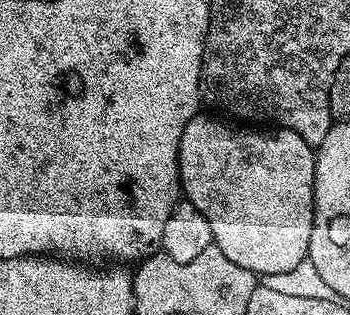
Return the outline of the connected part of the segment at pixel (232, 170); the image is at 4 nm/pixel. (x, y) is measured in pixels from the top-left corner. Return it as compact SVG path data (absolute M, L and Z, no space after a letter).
M198 115L191 119L191 123L187 123L187 127L183 127L183 135L179 139L179 175L181 176L181 192L184 200L190 201L191 204L197 208L199 215L203 215L204 219L211 225L211 235L213 236L212 244L219 247L219 251L223 251L223 255L227 255L227 259L231 259L231 263L239 263L239 267L247 267L247 271L256 273L258 275L264 275L267 273L278 273L279 271L291 271L291 267L299 267L299 263L303 263L307 260L309 255L309 244L311 243L311 227L313 226L313 184L315 183L315 163L317 158L315 156L314 146L303 143L303 139L299 139L299 135L295 135L295 131L290 129L277 129L276 131L269 131L273 133L252 133L252 128L238 127L236 124L230 123L228 120L216 121L213 117L204 117L204 115Z

